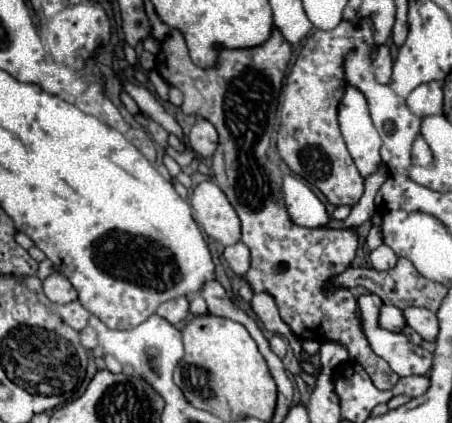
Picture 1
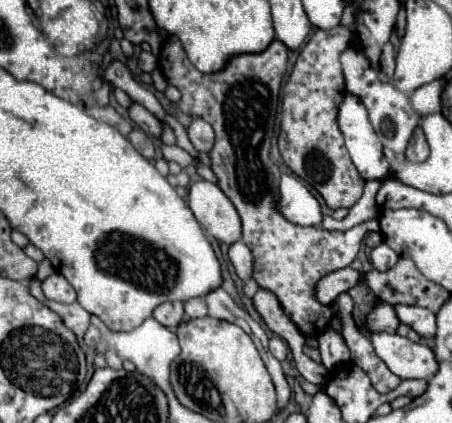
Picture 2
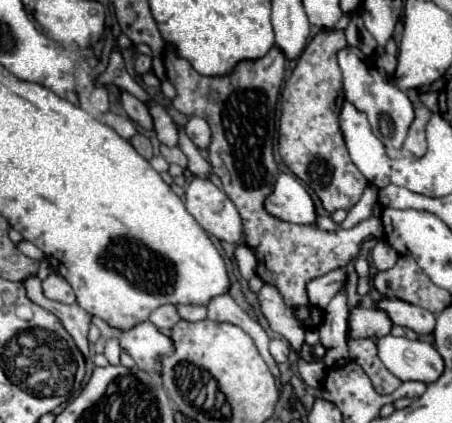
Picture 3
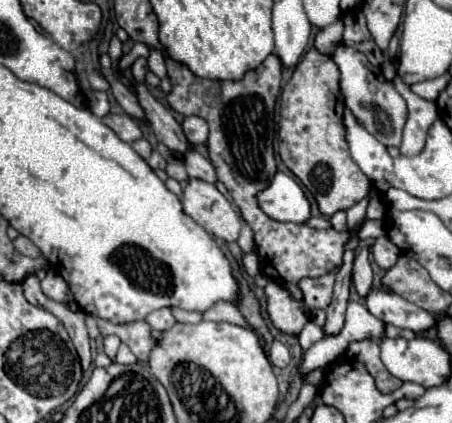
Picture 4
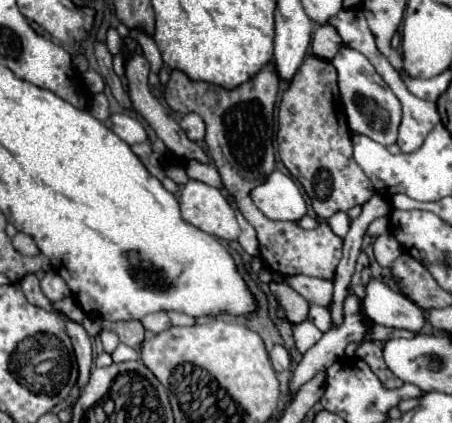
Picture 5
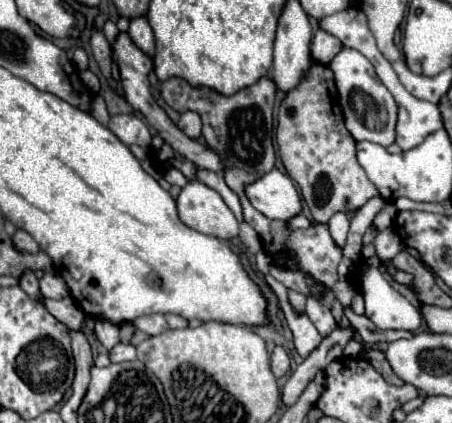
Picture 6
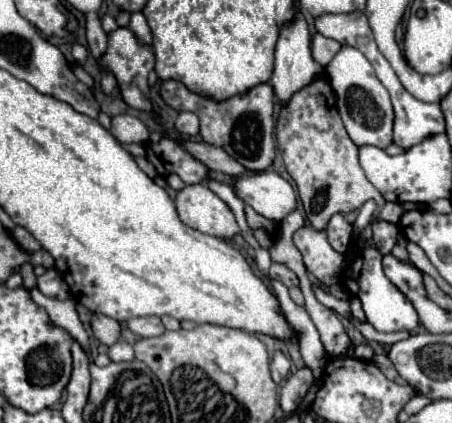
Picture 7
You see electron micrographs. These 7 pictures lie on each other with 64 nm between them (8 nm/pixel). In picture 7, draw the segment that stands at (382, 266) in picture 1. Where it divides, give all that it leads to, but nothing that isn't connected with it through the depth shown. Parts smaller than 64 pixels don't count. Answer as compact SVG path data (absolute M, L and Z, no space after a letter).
M374 220L372 222L372 238L374 238L374 246L382 252L382 254L388 254L392 252L392 246L396 242L396 236L398 236L398 226L394 224L388 224L386 220Z

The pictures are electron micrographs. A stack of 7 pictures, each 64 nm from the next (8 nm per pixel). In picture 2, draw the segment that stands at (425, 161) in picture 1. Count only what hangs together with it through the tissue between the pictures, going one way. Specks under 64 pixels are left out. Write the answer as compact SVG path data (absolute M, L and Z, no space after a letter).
M418 124L416 132L412 134L412 140L408 142L408 148L406 148L406 160L424 162L426 158L428 158L428 142L426 142L426 136L422 132L422 126Z

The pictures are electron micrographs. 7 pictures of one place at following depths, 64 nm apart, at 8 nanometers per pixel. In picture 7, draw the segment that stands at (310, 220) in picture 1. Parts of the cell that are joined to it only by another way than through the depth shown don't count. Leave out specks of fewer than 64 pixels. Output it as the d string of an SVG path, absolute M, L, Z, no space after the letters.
M256 172L234 178L234 192L244 204L250 204L260 216L280 222L296 208L292 186L276 172Z

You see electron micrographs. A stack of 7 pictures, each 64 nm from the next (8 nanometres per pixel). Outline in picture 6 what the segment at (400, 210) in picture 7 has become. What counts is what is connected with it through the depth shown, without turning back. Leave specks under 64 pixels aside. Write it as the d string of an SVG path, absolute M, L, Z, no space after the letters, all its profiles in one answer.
M386 202L386 206L376 216L376 222L374 222L376 230L384 230L384 228L392 226L396 220L396 214L398 214L398 208L392 202Z

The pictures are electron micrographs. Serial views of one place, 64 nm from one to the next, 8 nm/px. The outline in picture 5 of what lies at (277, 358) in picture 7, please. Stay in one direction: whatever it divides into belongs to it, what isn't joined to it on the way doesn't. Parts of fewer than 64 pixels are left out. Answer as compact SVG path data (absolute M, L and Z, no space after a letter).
M274 346L272 352L270 352L270 362L274 366L276 372L282 372L282 370L288 370L290 366L290 356L288 352L284 350L284 346Z

